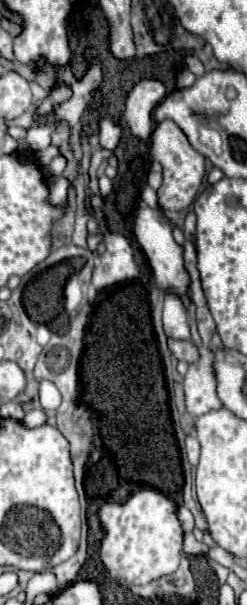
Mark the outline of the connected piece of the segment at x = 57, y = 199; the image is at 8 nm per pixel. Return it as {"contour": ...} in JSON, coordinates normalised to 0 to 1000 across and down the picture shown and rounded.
{"contour":[[[235,294],[235,301],[219,307],[202,307],[202,321],[194,321],[194,337],[211,340],[243,340],[267,331],[267,314],[275,314],[275,298],[267,294]]]}

